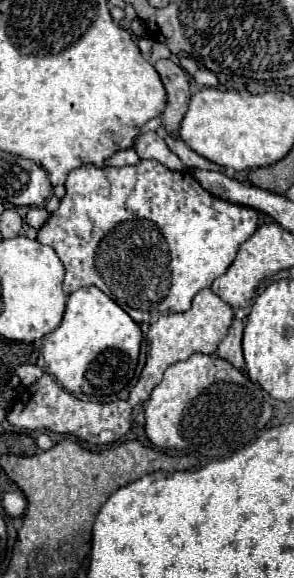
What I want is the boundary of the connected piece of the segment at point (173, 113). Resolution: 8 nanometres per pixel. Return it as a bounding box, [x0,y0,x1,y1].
[155,59,191,139]

